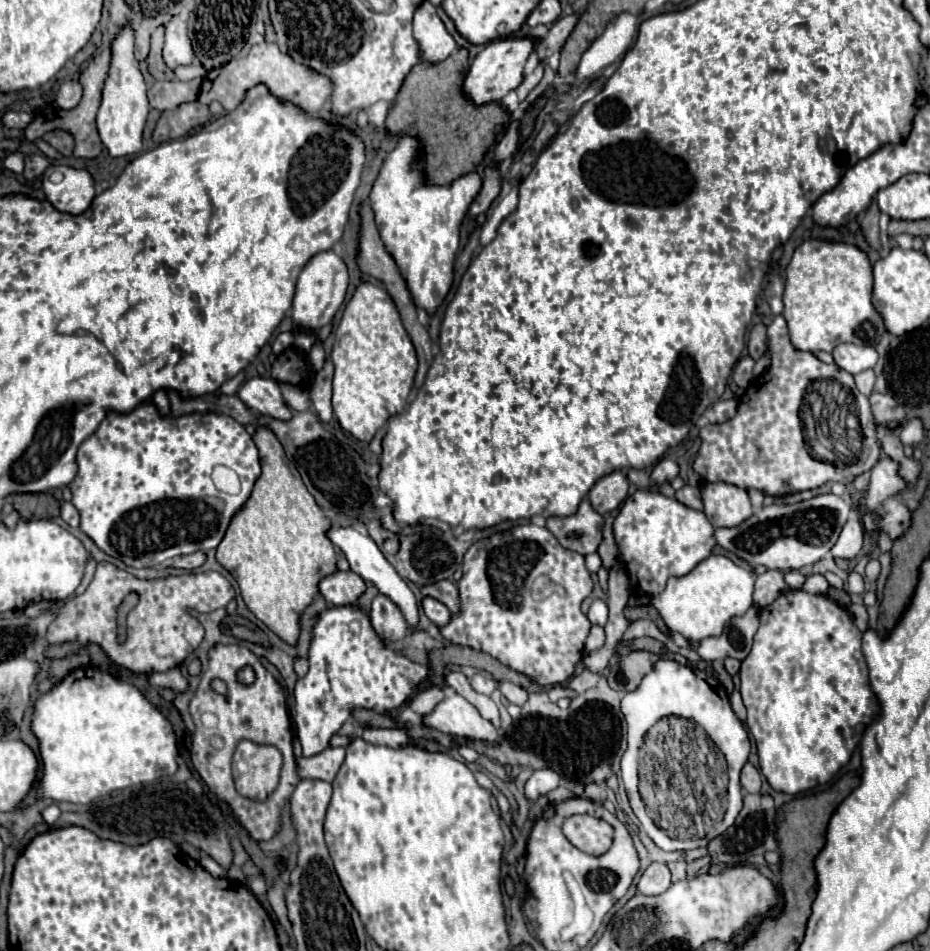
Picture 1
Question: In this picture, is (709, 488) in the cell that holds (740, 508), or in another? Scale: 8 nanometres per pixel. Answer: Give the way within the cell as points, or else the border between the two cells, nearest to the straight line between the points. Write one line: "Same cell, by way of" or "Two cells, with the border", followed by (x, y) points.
Same cell, by way of (737, 496), (713, 496)

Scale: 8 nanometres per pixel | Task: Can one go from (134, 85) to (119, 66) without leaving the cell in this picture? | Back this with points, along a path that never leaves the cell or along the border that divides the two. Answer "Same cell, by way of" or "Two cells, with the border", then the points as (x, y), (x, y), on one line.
Same cell, by way of (135, 82)

